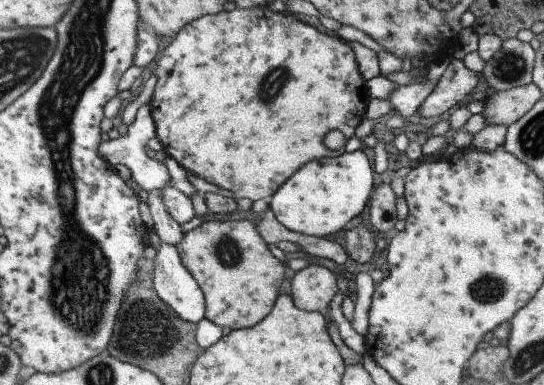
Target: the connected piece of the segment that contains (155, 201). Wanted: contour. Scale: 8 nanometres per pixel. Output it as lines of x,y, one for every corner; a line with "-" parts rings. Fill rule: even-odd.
161,190
148,192
148,206
153,219
153,231
161,241
177,246
184,240
181,224
168,212
167,206
161,199

